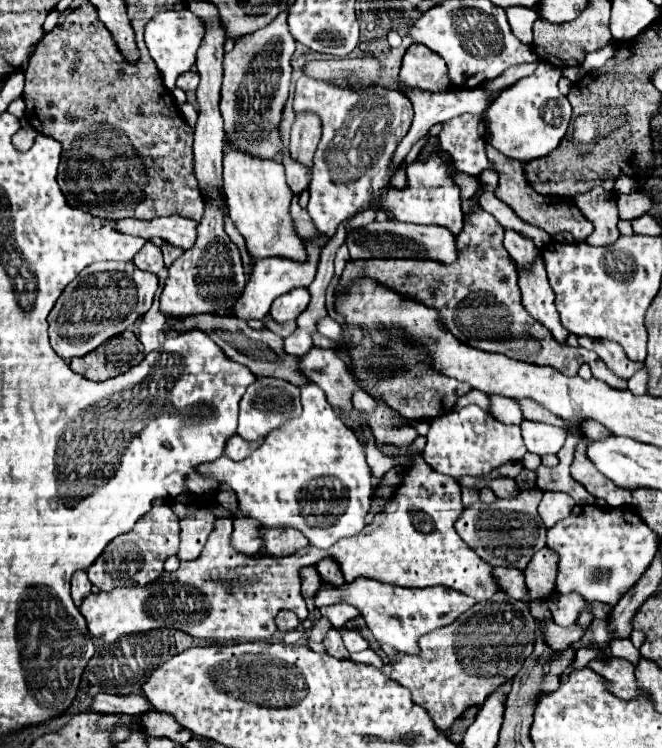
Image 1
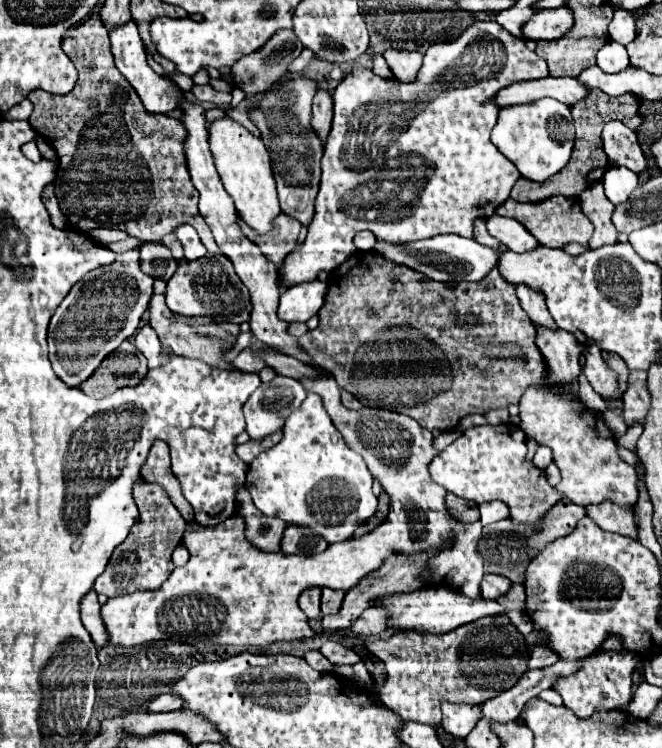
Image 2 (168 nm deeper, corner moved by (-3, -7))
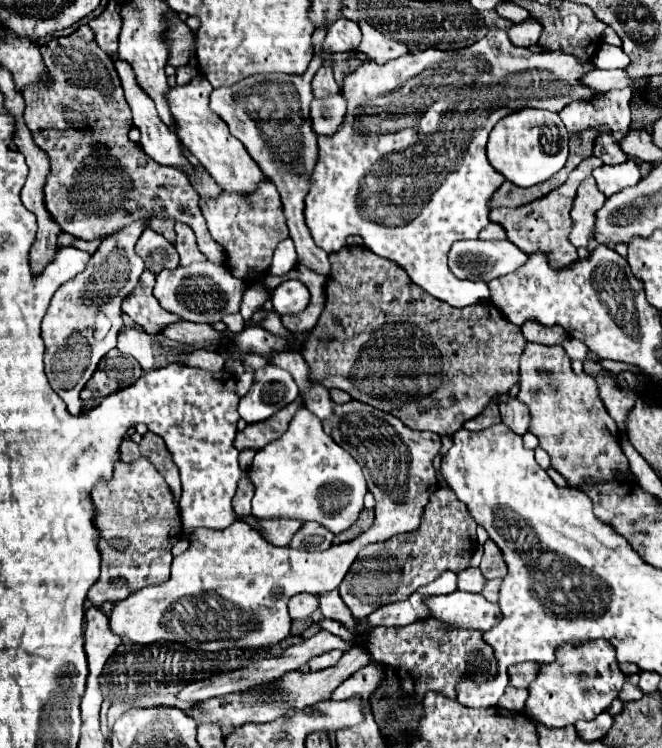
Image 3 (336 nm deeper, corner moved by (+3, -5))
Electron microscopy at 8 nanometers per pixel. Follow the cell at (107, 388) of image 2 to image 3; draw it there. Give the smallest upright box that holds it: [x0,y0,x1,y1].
[82,371,120,401]

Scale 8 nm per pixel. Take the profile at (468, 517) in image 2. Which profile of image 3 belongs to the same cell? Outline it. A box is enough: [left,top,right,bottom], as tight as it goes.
[338,487,476,619]

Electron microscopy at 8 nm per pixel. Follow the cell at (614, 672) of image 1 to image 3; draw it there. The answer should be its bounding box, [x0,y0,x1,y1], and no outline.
[526,639,626,727]

